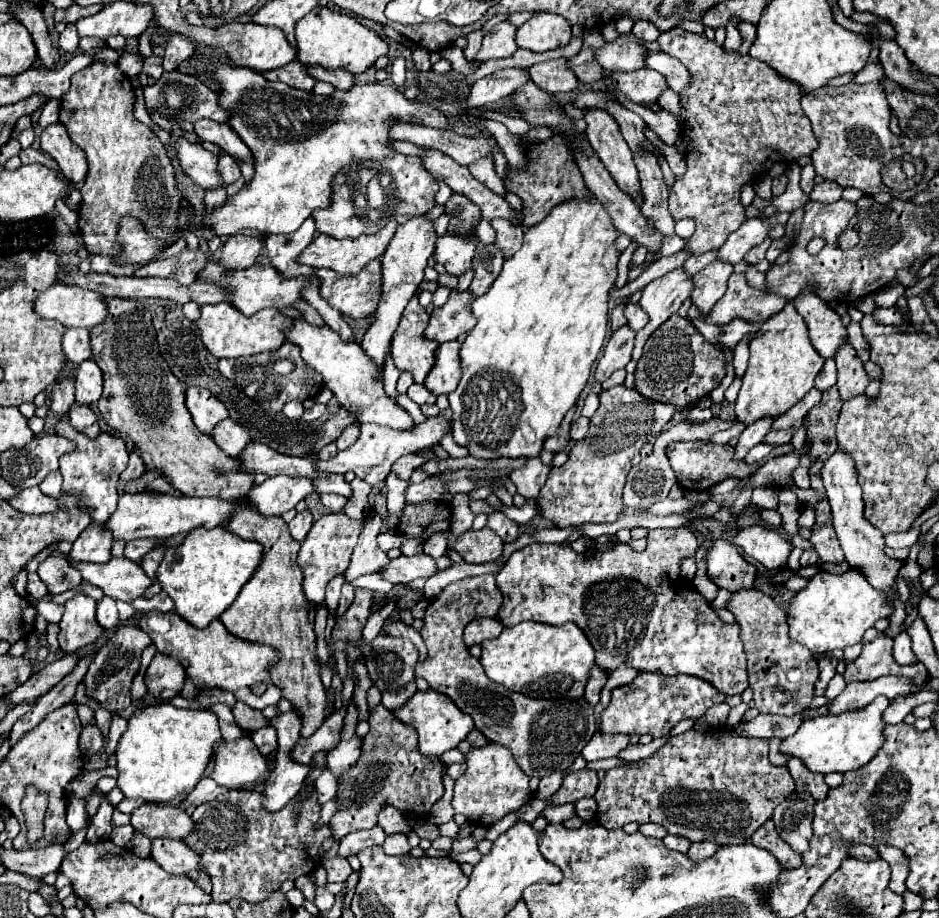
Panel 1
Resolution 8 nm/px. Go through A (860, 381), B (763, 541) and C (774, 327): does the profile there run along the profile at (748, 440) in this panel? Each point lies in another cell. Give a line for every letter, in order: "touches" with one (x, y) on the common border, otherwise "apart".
A: apart
B: apart
C: touches (760, 418)

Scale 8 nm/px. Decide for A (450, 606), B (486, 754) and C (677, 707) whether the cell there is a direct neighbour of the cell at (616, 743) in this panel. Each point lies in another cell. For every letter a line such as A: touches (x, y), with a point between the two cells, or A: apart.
A: touches (585, 745)
B: apart
C: touches (615, 733)

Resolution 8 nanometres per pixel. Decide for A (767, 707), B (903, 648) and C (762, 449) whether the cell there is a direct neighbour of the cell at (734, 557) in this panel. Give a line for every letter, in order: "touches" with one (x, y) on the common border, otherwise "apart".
A: touches (742, 590)
B: apart
C: apart

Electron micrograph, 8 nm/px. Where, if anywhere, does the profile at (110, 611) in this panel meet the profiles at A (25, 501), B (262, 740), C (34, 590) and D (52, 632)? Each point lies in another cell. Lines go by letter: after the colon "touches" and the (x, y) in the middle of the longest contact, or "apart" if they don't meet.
A: apart
B: apart
C: apart
D: apart

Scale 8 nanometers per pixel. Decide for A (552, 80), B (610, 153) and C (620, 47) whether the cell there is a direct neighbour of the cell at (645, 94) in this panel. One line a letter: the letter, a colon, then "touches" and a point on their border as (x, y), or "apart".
A: apart
B: apart
C: touches (628, 71)

